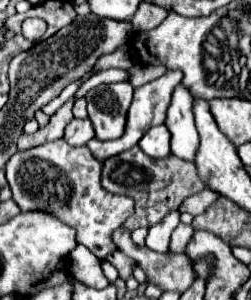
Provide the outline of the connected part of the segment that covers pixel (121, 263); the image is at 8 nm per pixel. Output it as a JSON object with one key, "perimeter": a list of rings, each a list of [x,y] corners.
{"perimeter":[[[116,250],[114,254],[110,254],[108,258],[106,258],[118,272],[120,272],[120,278],[128,278],[130,274],[132,274],[132,266],[134,266],[134,260],[130,258],[130,256],[126,256],[126,254],[122,254],[122,252],[118,252]]]}

